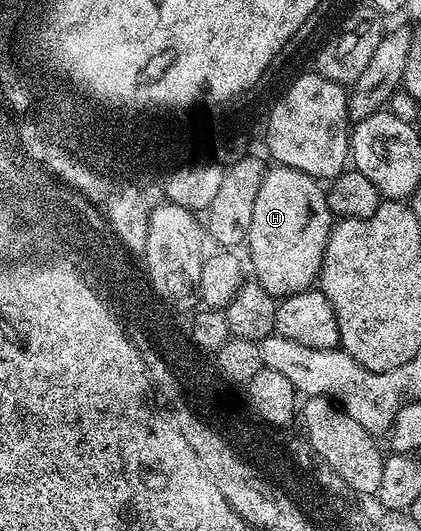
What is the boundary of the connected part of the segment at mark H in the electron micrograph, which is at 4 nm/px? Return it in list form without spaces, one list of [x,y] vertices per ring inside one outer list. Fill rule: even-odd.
[[[268,167],[263,173],[261,190],[257,190],[257,202],[253,202],[253,222],[245,241],[254,279],[276,298],[290,293],[303,278],[318,281],[332,227],[327,193],[312,173],[302,168]]]

